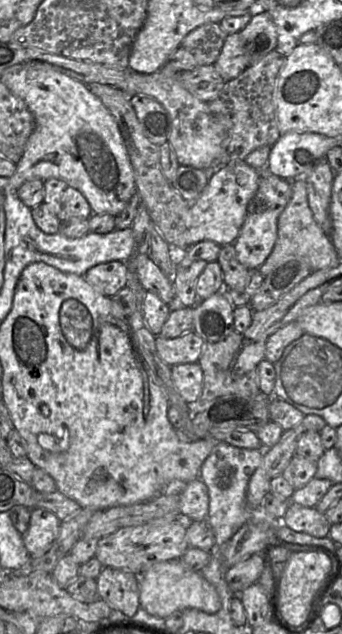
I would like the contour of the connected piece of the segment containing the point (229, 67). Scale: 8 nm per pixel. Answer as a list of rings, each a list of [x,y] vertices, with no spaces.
[[[239,33],[227,35],[215,67],[225,82],[238,77],[249,65]]]

